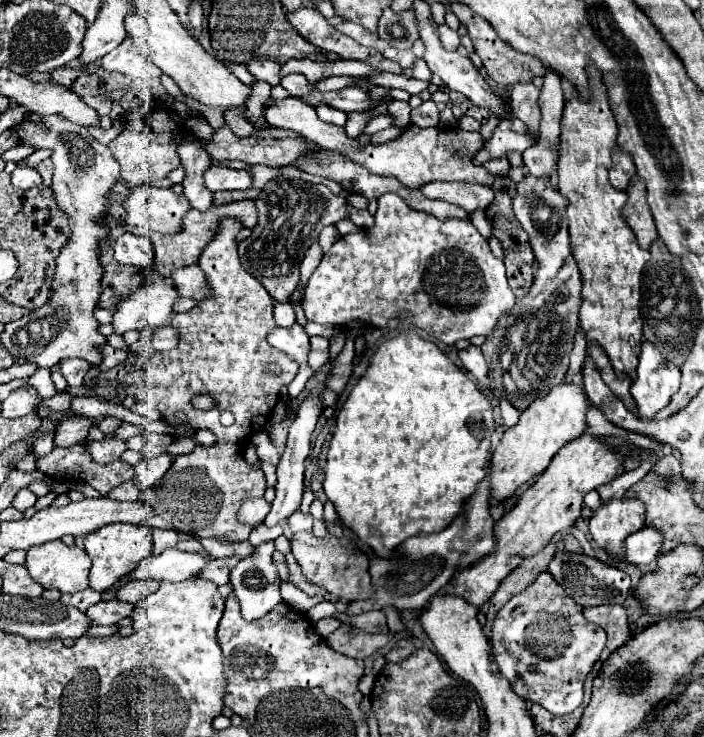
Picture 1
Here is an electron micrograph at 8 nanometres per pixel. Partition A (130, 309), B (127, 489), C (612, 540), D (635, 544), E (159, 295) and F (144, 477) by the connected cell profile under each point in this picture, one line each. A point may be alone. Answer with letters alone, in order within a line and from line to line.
A E
B
C
D
F

